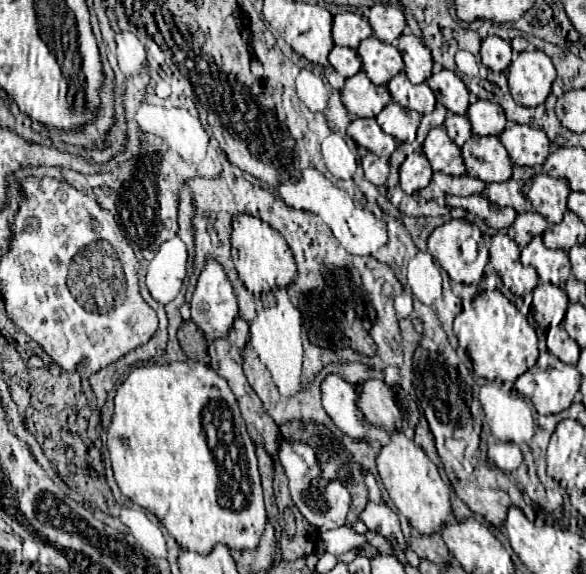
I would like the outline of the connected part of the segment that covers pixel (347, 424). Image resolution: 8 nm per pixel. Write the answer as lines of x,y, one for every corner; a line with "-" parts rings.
327,376
323,386
323,408
335,422
335,426
351,440
367,440
367,420
357,406
357,388
341,380
339,376

